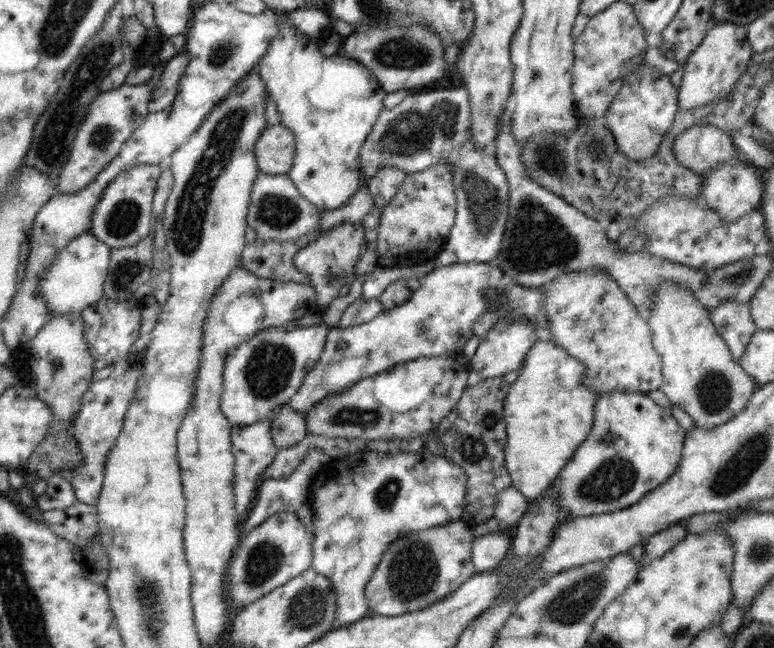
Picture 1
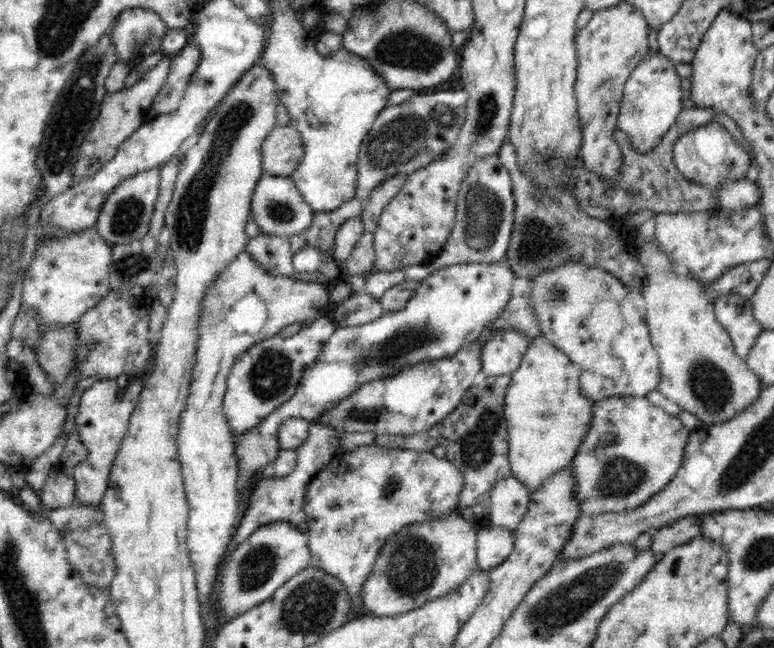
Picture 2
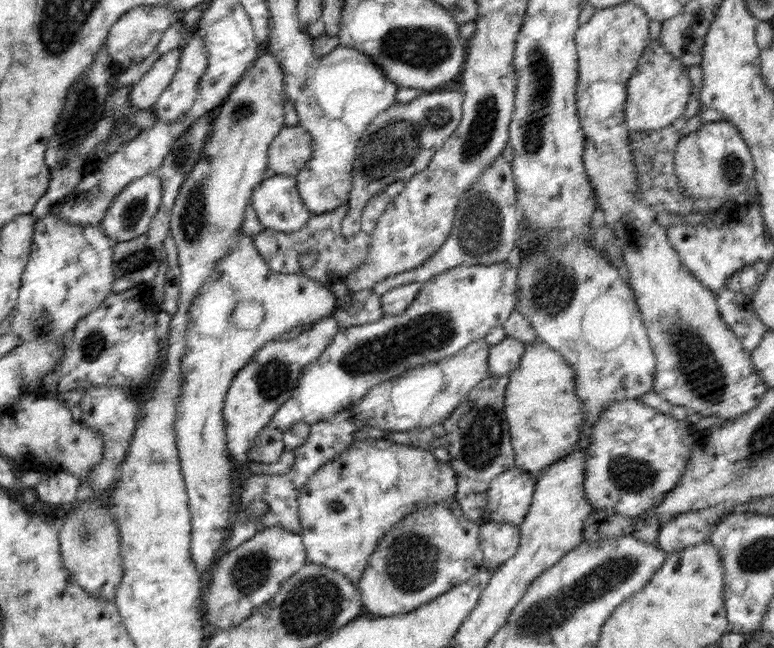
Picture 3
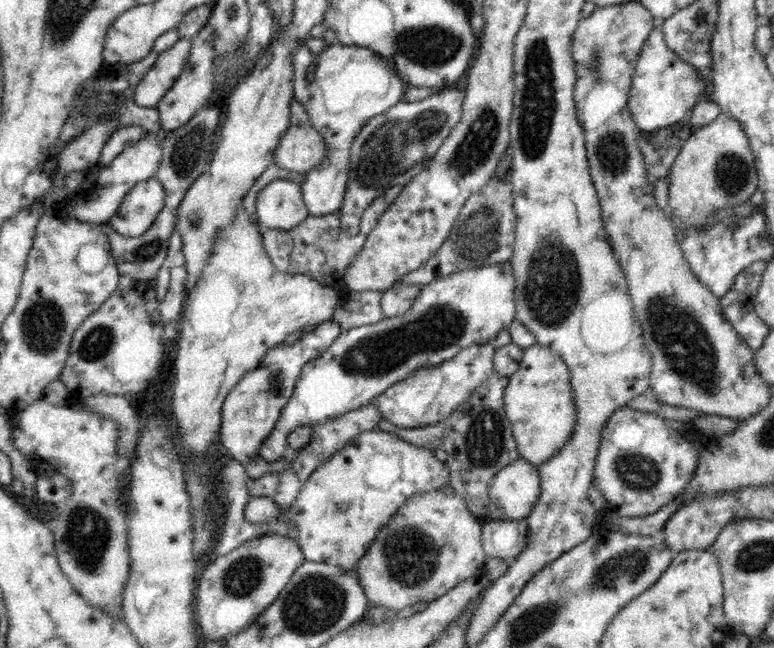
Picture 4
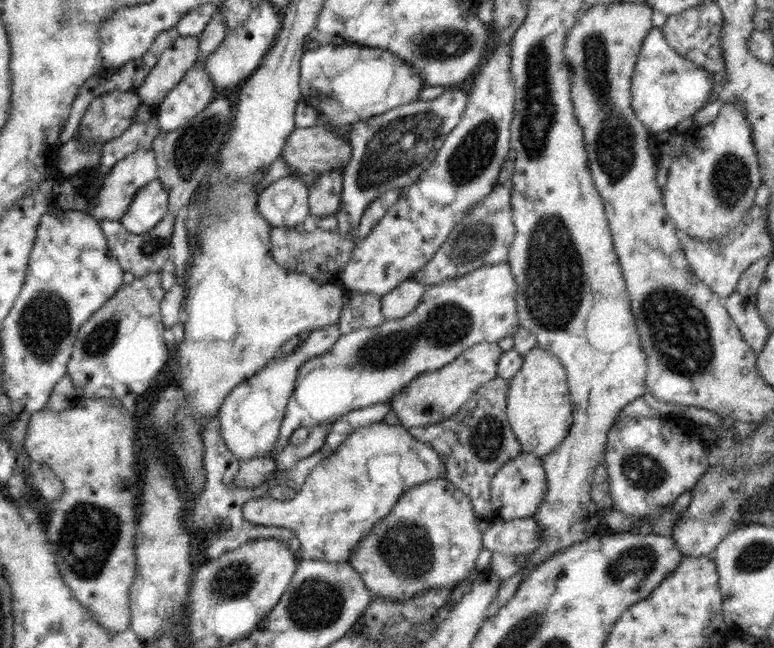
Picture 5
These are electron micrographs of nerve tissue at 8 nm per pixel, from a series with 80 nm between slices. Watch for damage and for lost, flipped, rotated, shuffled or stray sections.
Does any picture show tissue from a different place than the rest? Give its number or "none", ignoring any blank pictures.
none

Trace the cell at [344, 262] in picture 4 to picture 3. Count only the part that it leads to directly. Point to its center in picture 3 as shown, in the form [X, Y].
[337, 256]

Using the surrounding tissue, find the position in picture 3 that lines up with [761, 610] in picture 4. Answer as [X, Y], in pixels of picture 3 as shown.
[761, 610]

